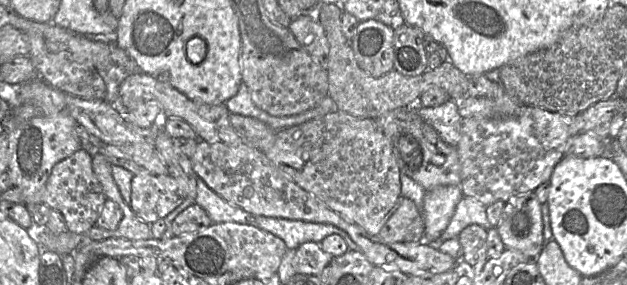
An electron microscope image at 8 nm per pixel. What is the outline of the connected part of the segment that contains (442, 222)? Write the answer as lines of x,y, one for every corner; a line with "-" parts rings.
459,185
438,186
426,190
422,208
423,237
419,242
439,245
439,237
448,226
463,193

